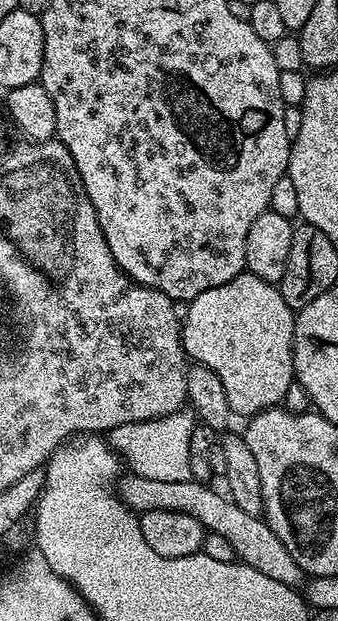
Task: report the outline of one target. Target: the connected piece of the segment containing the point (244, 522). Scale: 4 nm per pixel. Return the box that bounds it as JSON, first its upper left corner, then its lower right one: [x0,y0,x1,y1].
[116,472,304,588]

